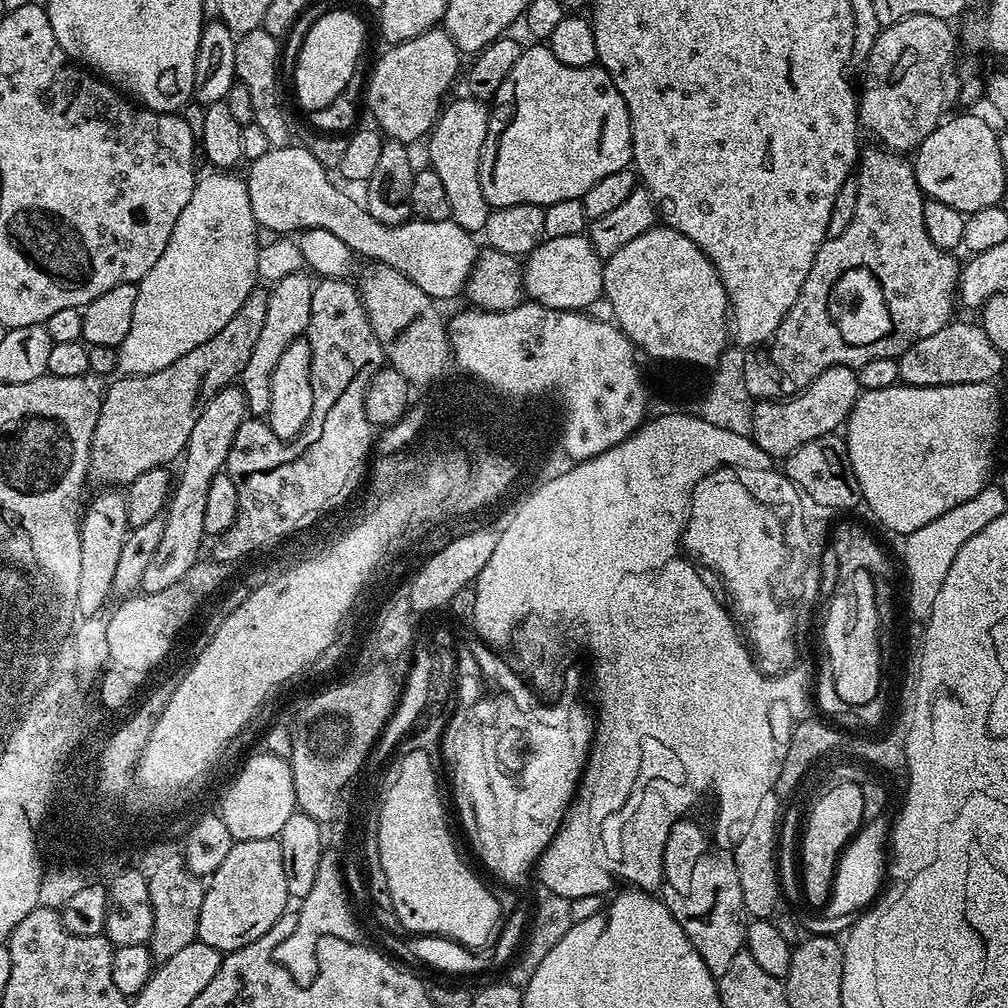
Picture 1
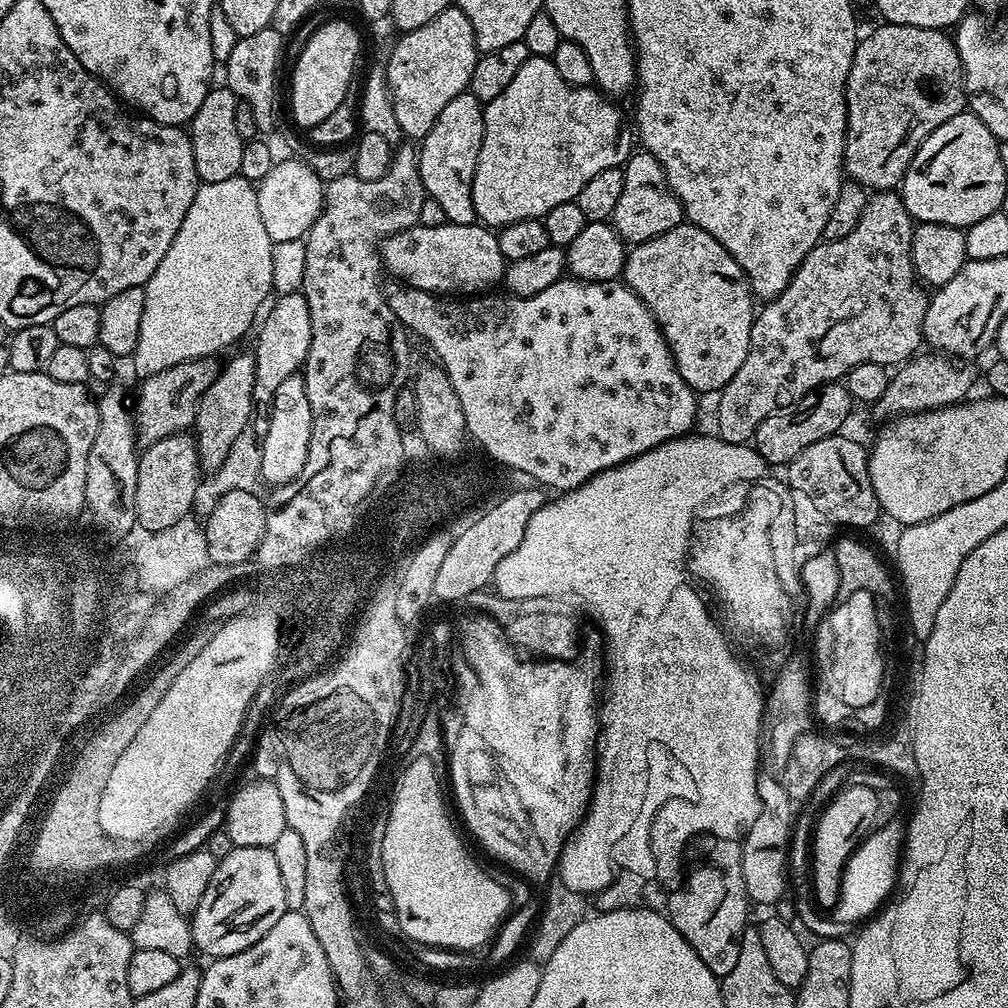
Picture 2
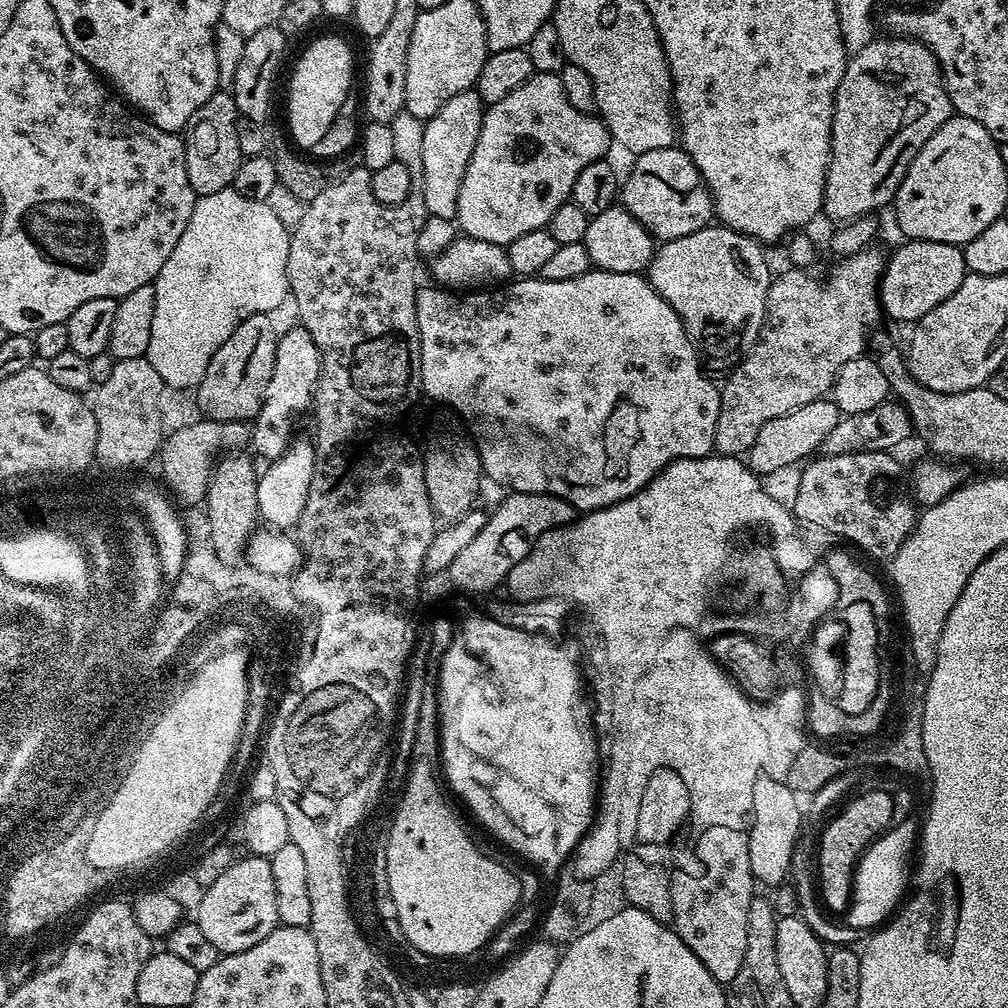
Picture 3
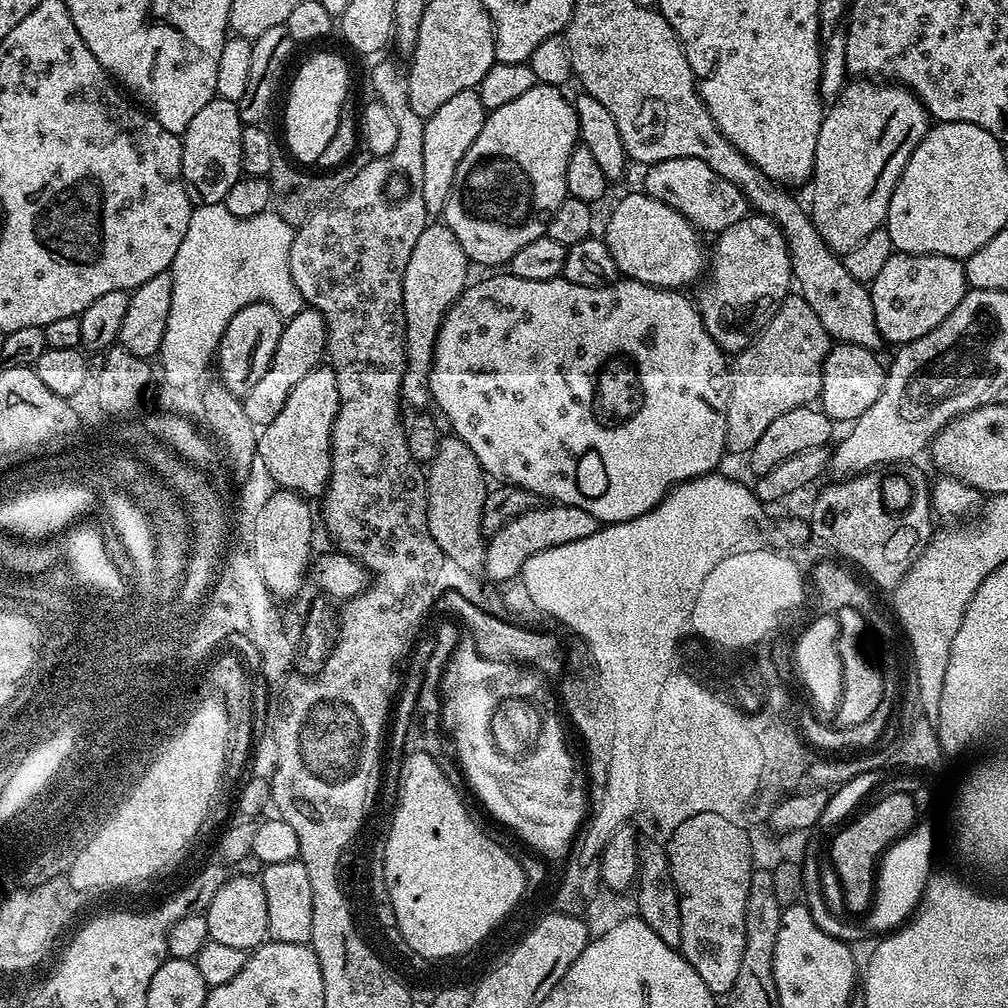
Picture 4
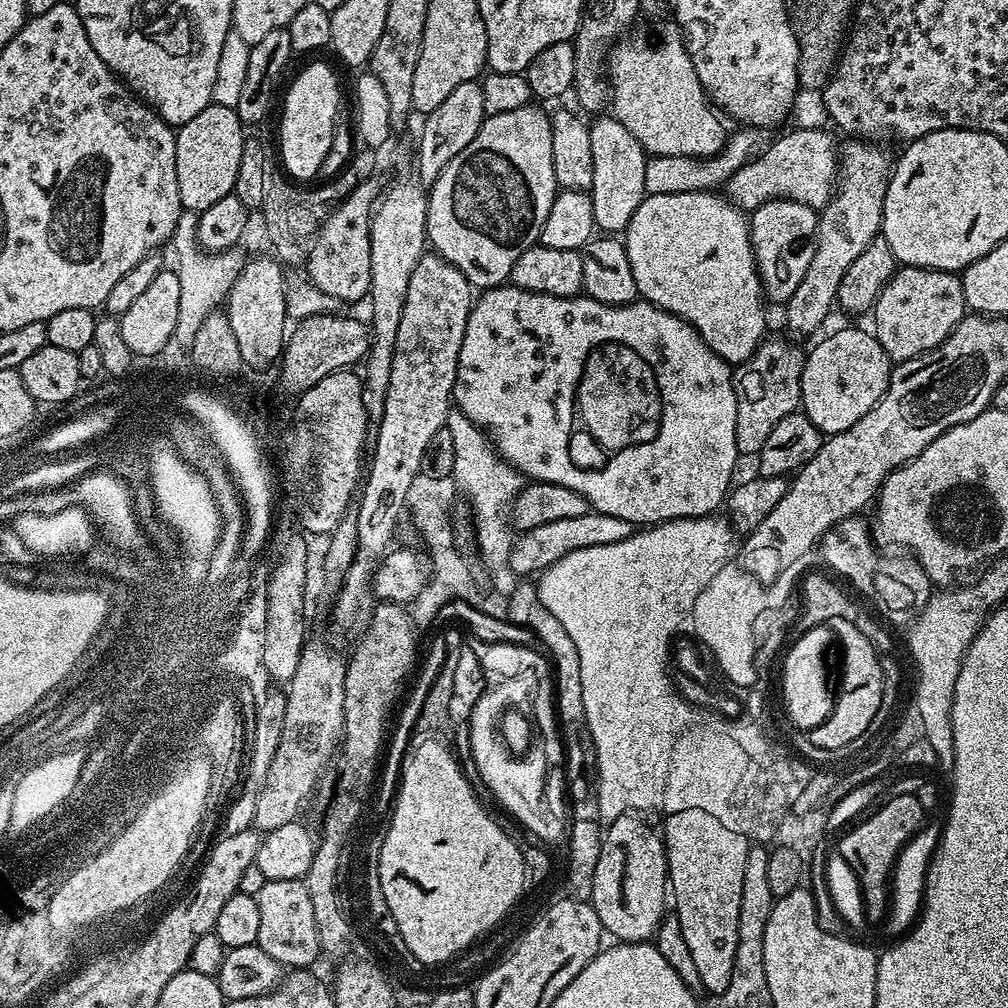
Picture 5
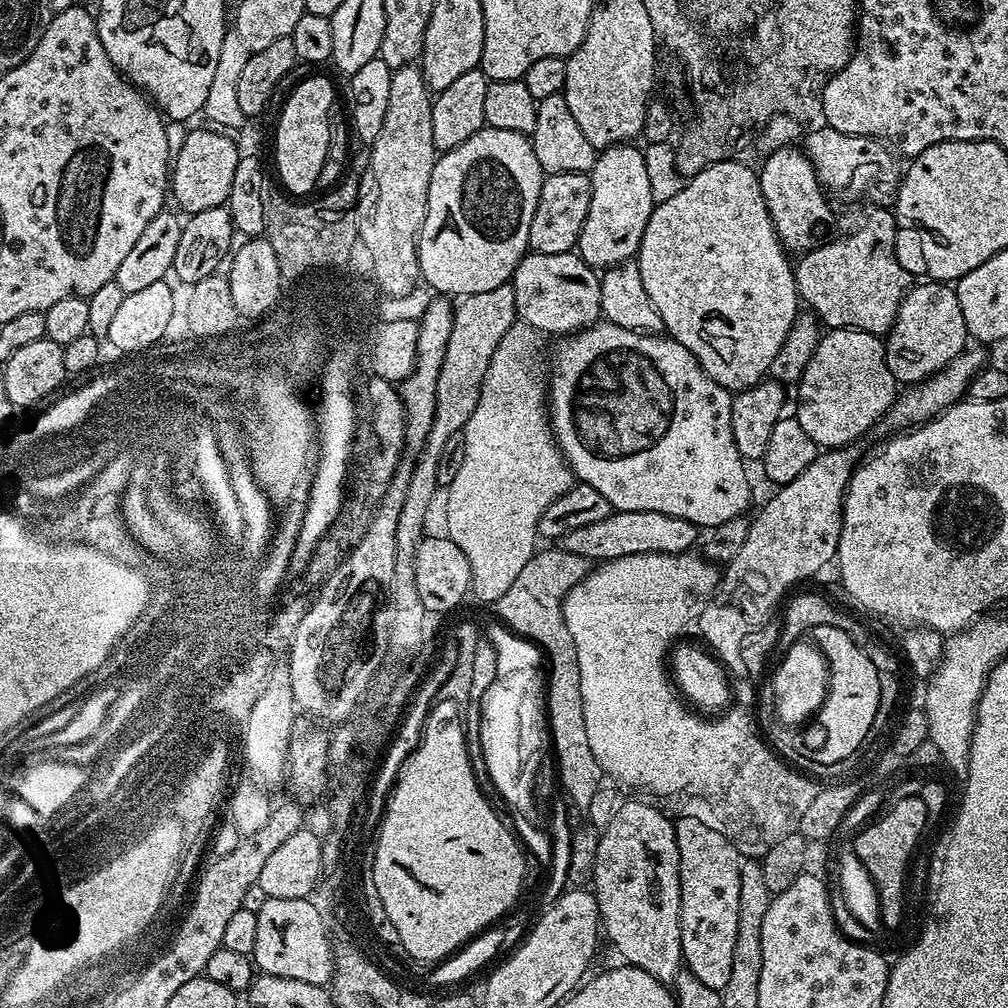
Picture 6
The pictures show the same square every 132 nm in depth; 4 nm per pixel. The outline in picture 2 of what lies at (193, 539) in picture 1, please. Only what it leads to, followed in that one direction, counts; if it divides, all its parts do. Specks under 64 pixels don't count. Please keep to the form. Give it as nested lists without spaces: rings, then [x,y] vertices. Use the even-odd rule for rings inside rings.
[[[251,351],[240,352],[227,361],[223,361],[218,378],[210,382],[210,390],[202,394],[202,402],[198,406],[194,435],[196,449],[200,451],[200,467],[205,473],[213,474],[222,462],[226,461],[226,454],[234,443],[234,438],[247,426],[254,415],[254,372],[256,357]]]

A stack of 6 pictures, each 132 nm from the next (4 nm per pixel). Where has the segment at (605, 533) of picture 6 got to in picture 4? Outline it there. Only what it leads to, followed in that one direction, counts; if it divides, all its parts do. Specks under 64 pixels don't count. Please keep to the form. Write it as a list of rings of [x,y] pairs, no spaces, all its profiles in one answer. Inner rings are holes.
[[[548,502],[543,506],[532,508],[526,514],[514,518],[514,522],[506,522],[502,530],[487,537],[484,550],[485,577],[489,576],[494,582],[519,577],[522,566],[526,566],[526,558],[542,550],[550,550],[554,546],[573,544],[582,538],[590,538],[590,534],[602,527],[600,521],[594,518],[594,514],[586,514],[586,510],[578,510],[578,506],[555,502]]]

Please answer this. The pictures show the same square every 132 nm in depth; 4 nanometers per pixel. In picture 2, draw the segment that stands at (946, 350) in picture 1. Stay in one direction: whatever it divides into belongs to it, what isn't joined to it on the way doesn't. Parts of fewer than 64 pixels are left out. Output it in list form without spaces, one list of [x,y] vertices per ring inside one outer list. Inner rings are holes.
[[[917,354],[911,360],[899,365],[891,373],[882,398],[878,398],[870,406],[870,412],[879,422],[887,422],[909,412],[927,412],[929,408],[945,408],[951,404],[961,403],[969,395],[972,383],[976,380],[976,372],[971,363],[943,354]]]

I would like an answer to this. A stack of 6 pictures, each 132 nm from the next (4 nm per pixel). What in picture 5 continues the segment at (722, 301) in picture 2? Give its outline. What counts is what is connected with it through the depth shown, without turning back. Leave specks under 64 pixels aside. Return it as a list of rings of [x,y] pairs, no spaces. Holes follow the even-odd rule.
[[[771,200],[758,206],[750,214],[750,231],[752,233],[752,251],[756,253],[756,270],[760,273],[760,282],[764,285],[767,299],[777,306],[783,305],[798,290],[798,282],[806,275],[811,260],[816,253],[816,235],[820,218],[817,209],[806,206],[797,200]]]

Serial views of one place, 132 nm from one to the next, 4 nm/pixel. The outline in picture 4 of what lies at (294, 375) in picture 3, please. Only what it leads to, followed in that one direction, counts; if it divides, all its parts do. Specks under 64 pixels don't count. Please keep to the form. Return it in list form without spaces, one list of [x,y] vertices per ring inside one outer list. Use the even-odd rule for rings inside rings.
[[[330,366],[310,370],[310,374],[306,374],[306,378],[302,378],[302,382],[294,386],[294,390],[290,390],[290,398],[286,398],[286,406],[282,406],[274,422],[263,425],[256,442],[258,463],[268,471],[268,480],[273,485],[290,492],[298,492],[305,498],[323,497],[332,473],[332,427],[339,409],[338,382]]]

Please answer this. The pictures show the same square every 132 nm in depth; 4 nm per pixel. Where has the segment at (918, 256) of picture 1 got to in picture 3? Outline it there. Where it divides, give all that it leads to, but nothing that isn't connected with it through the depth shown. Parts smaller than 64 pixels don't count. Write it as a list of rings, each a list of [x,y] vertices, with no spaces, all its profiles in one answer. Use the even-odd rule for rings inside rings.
[[[873,246],[863,248],[858,254],[837,259],[836,265],[828,272],[825,280],[819,280],[816,276],[811,276],[811,271],[788,266],[784,273],[777,275],[771,286],[768,287],[768,301],[766,302],[766,314],[764,315],[764,325],[754,342],[754,346],[744,355],[744,359],[727,373],[728,381],[722,384],[720,388],[720,409],[718,410],[718,430],[716,431],[715,451],[722,456],[743,457],[754,446],[754,438],[758,438],[758,430],[770,422],[770,418],[782,418],[782,414],[790,414],[790,410],[798,410],[798,406],[806,406],[806,402],[814,402],[827,397],[832,390],[832,383],[836,381],[838,370],[850,358],[858,358],[865,355],[866,349],[870,344],[870,337],[873,335],[875,326],[879,320],[882,320],[882,309],[880,307],[880,280],[884,277],[884,266],[886,263],[885,253],[879,252],[879,247]]]

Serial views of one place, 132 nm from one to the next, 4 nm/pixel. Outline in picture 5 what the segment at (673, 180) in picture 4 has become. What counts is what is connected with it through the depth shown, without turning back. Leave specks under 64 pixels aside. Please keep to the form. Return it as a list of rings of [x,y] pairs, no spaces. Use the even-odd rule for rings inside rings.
[[[793,127],[792,132],[780,136],[768,149],[752,157],[742,170],[738,170],[726,182],[727,199],[731,200],[737,208],[751,214],[758,206],[771,200],[797,200],[806,206],[817,210],[825,208],[832,200],[836,190],[838,175],[838,144],[832,141],[832,136],[824,128],[798,128]]]

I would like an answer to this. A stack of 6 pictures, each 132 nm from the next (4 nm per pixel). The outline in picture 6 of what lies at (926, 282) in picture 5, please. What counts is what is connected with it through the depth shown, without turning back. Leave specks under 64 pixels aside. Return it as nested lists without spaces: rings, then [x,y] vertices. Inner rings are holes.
[[[916,282],[902,298],[896,321],[884,340],[886,366],[890,366],[890,374],[894,374],[897,385],[921,384],[958,358],[969,340],[955,287],[948,282]]]

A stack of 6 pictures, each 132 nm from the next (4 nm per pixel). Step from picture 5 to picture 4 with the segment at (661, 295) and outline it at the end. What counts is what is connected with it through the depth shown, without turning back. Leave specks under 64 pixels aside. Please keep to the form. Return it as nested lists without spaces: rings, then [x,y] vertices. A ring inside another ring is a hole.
[[[643,190],[622,197],[613,206],[602,239],[614,258],[617,273],[655,288],[687,289],[687,284],[695,285],[701,279],[706,268],[706,248],[700,245],[698,229],[678,210]]]

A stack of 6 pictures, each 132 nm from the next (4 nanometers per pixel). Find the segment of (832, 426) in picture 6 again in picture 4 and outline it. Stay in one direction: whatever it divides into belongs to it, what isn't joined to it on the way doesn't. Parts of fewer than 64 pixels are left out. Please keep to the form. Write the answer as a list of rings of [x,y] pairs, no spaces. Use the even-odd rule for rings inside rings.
[[[833,343],[828,349],[828,357],[824,359],[822,370],[822,386],[818,397],[819,407],[833,422],[851,422],[858,419],[874,402],[878,402],[878,394],[882,394],[885,365],[871,348],[854,346],[853,344]]]

